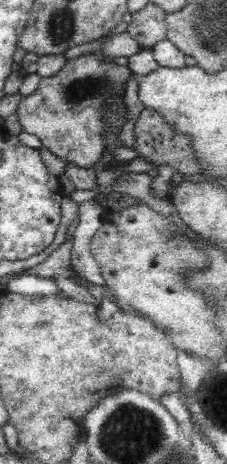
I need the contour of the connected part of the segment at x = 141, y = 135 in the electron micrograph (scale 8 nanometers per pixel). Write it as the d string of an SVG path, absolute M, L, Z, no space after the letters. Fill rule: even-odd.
M143 109L135 122L135 152L139 159L145 159L149 164L155 168L161 166L171 166L173 171L181 173L186 176L197 175L197 158L194 157L194 153L191 152L190 142L182 135L173 133L170 125L167 125L165 121L160 117L154 115L152 111Z

